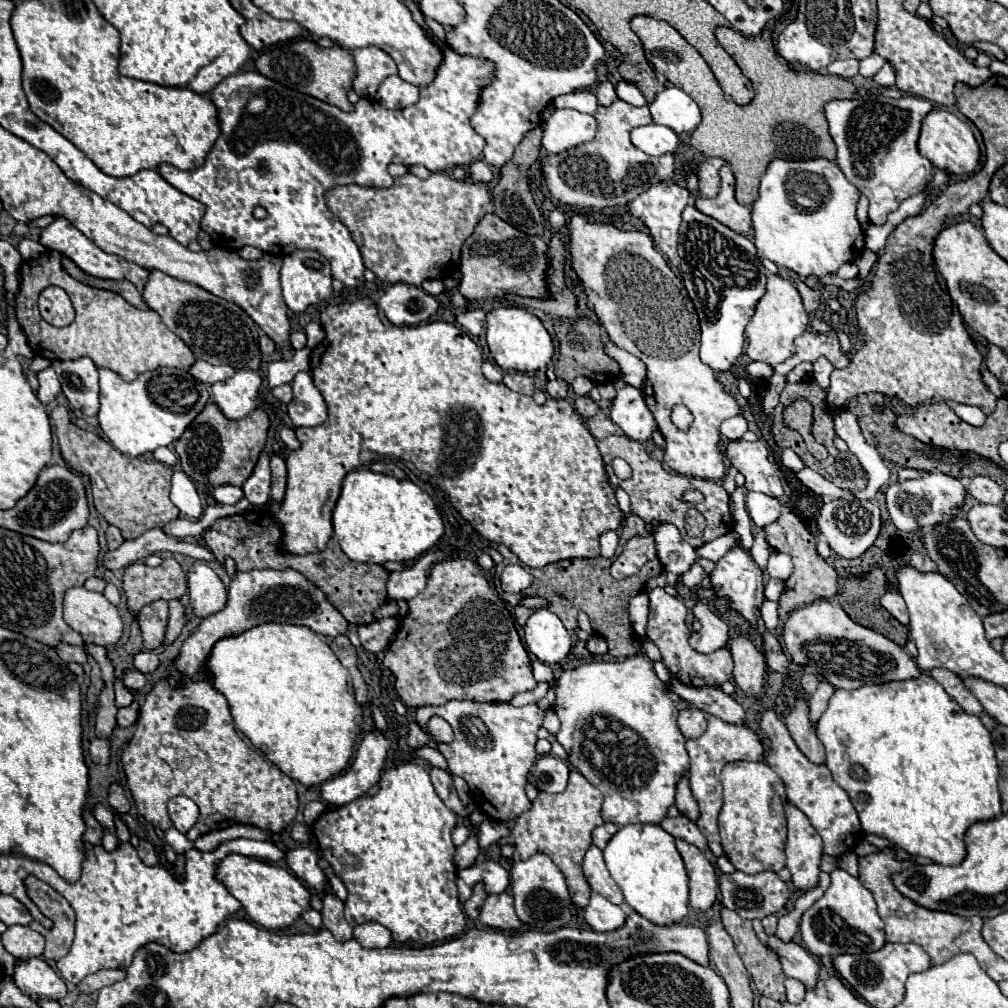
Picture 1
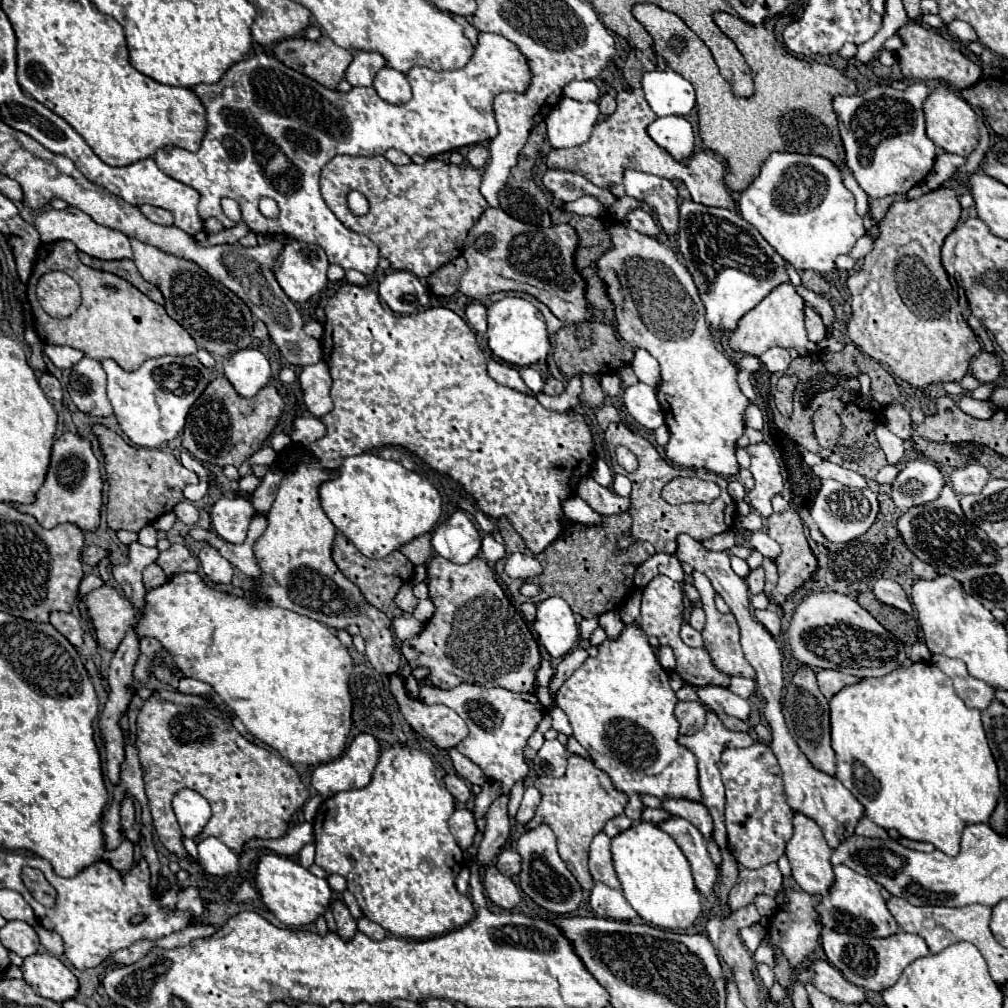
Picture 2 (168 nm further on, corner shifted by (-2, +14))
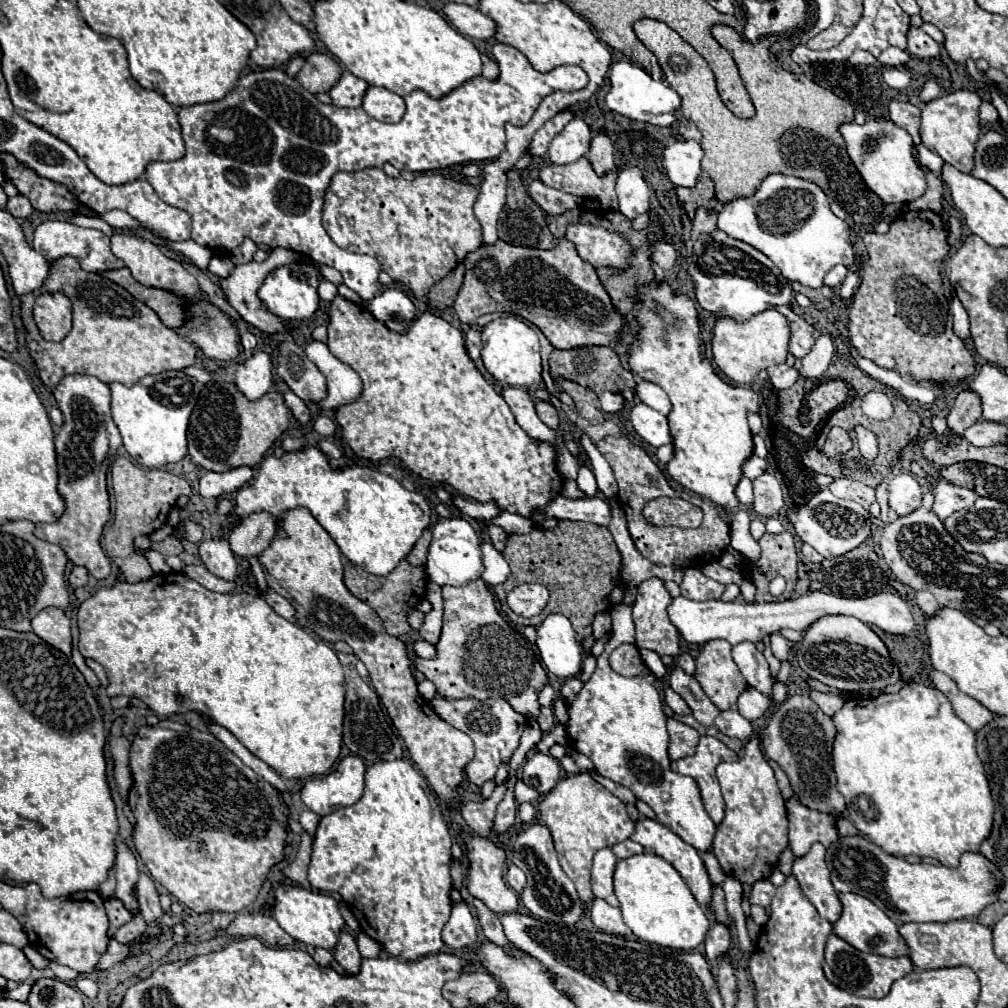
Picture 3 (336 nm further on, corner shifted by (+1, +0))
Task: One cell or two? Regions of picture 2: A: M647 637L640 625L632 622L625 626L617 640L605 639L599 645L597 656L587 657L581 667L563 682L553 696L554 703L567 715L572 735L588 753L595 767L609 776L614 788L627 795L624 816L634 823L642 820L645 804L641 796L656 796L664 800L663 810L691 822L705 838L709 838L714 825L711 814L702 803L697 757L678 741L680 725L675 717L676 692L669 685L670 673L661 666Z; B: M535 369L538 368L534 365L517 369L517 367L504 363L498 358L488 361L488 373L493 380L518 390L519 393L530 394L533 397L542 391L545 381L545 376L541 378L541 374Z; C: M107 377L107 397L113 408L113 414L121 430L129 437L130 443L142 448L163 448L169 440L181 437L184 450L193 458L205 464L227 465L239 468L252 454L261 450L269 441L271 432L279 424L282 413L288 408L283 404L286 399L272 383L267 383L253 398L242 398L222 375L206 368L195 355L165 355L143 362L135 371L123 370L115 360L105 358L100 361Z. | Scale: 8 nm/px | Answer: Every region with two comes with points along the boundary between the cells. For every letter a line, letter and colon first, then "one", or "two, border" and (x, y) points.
A: two, border (664, 801), (669, 797), (687, 797), (701, 801)
B: two, border (518, 369), (518, 374), (522, 381), (535, 394)
C: two, border (215, 374), (186, 413), (181, 435)

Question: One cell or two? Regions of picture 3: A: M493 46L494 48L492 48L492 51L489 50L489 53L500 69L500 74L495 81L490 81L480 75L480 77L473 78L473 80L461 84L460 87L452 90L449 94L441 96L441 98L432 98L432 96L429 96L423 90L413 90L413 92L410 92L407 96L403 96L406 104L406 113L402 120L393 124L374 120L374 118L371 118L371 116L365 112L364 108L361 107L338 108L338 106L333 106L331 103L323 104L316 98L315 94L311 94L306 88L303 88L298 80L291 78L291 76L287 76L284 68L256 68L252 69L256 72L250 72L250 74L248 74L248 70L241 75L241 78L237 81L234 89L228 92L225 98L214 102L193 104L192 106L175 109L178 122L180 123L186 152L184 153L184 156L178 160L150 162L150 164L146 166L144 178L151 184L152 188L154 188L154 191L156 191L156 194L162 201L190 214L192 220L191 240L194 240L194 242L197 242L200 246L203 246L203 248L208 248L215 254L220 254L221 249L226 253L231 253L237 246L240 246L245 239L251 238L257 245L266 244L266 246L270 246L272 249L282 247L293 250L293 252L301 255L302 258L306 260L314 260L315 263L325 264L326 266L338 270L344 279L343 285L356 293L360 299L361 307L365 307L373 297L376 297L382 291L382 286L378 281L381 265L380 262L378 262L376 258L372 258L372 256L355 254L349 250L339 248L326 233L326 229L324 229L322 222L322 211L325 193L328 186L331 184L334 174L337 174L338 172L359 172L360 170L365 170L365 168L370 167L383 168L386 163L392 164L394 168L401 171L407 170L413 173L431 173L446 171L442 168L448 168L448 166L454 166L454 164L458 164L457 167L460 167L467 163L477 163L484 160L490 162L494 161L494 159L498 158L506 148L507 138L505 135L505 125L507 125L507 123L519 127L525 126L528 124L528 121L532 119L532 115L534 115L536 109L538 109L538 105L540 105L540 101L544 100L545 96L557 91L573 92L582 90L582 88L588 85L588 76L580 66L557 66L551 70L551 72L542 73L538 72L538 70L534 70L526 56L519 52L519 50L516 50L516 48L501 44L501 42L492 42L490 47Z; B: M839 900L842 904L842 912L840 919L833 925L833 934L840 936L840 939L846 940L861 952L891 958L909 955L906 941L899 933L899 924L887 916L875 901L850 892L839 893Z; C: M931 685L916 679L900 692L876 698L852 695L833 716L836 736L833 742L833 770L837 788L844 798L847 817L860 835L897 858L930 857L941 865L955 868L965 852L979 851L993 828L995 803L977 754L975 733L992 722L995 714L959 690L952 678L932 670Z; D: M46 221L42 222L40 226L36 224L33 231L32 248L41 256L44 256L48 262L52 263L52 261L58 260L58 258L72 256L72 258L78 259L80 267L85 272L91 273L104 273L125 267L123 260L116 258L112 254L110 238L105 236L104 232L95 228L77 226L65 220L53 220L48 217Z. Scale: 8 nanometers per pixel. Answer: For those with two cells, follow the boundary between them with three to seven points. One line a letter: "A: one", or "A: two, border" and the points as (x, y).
A: one
B: one
C: two, border (931, 684), (943, 694), (949, 701), (953, 711), (975, 732)
D: one

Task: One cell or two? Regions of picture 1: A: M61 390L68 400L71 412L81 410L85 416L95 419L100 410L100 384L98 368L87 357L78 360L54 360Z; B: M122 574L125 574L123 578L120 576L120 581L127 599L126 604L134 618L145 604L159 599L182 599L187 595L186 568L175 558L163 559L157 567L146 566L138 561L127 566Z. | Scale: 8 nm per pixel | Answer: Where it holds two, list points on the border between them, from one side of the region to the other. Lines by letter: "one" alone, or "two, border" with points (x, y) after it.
A: one
B: one

